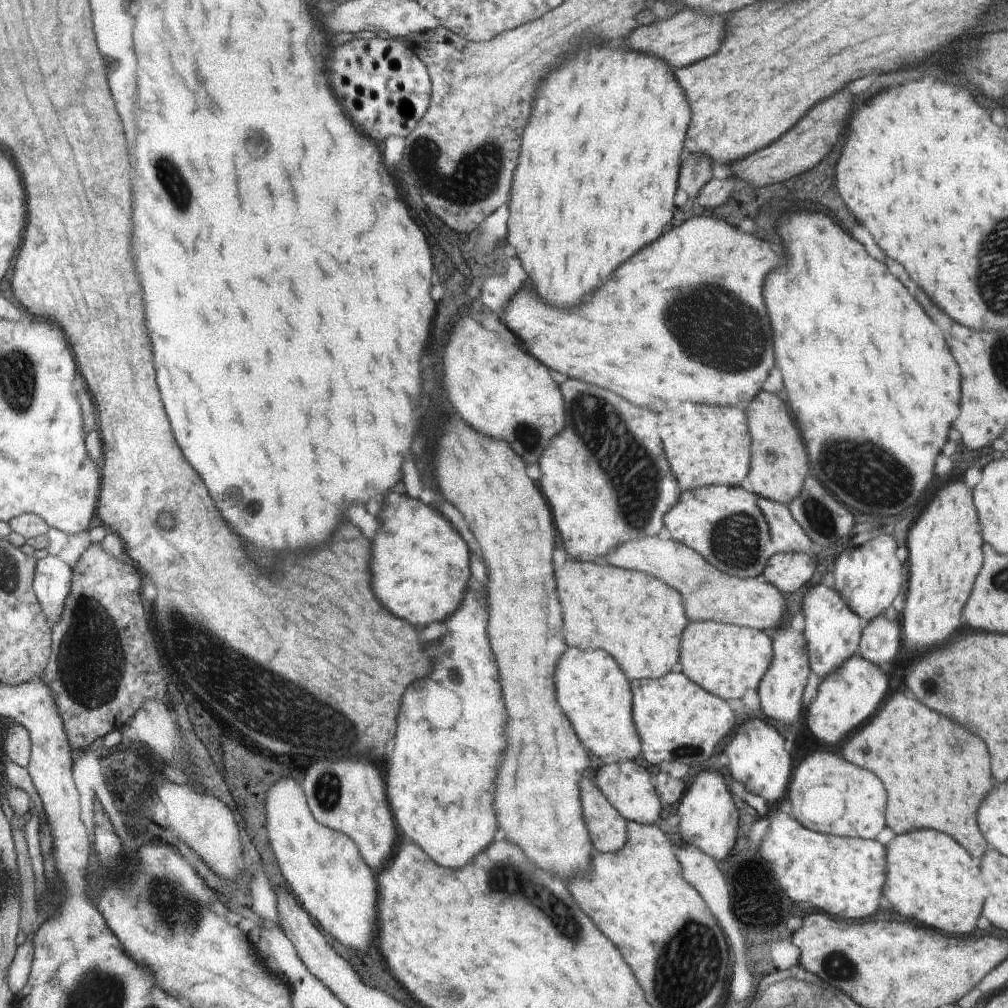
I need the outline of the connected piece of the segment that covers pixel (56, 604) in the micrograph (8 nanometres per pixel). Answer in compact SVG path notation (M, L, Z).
M47 555L35 566L34 591L50 626L59 621L71 593L73 569L58 555Z

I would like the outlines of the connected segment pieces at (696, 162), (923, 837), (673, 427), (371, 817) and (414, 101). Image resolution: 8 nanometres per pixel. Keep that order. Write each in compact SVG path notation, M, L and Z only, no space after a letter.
M690 153L684 159L679 185L690 199L696 198L702 186L714 178L712 163L711 158L702 153Z
M911 830L888 843L887 880L884 896L900 916L916 920L924 926L966 936L976 928L976 920L990 888L982 880L979 860L972 858L949 834L939 830Z
M684 402L676 416L672 414L672 410L668 410L668 414L662 416L664 416L664 450L668 450L668 462L672 462L671 469L682 491L710 485L741 486L751 468L751 435L744 409L706 404L692 406L690 402Z
M367 758L362 760L318 760L310 766L310 770L304 775L302 787L306 792L307 802L310 804L311 813L324 826L332 830L347 834L359 847L360 854L363 855L364 862L379 873L385 866L384 860L390 858L390 850L396 842L396 828L394 820L388 808L386 793L384 792L384 780L380 778L378 768Z
M396 38L355 39L333 47L331 55L331 69L328 74L331 76L333 89L337 99L344 106L345 114L348 114L348 118L360 132L382 144L388 137L404 139L416 128L429 105L431 82L427 68L420 62L419 55L410 43L405 44Z

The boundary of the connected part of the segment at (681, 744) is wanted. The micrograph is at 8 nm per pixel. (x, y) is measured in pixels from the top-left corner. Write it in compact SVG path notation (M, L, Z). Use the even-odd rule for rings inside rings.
M670 672L664 677L632 681L632 714L636 714L636 730L644 742L642 756L650 764L704 762L716 742L728 734L734 724L734 712L728 702L710 694L683 672Z

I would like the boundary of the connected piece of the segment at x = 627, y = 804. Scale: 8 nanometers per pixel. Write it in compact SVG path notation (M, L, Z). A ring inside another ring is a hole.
M634 759L606 764L600 767L595 774L596 782L600 790L607 797L608 802L628 821L639 822L643 825L652 825L662 810L662 799L658 792L654 792L654 786L650 782L650 774L644 766L640 766Z

